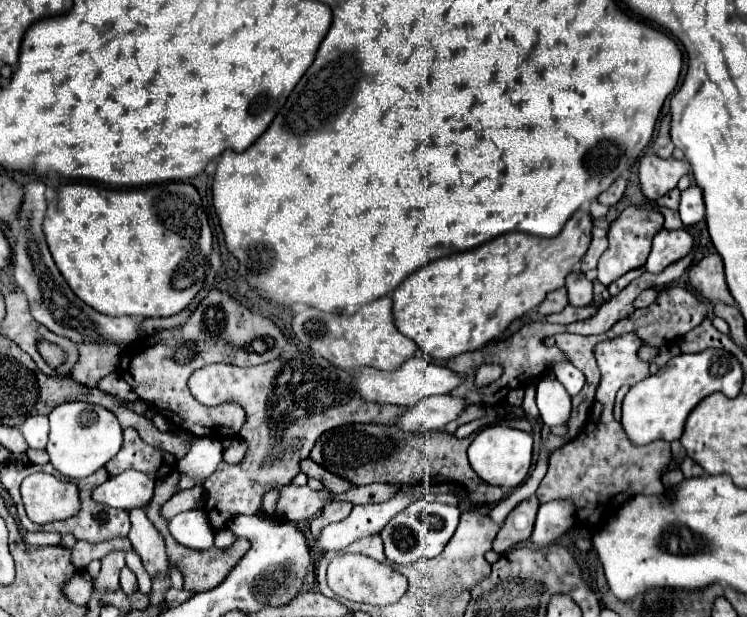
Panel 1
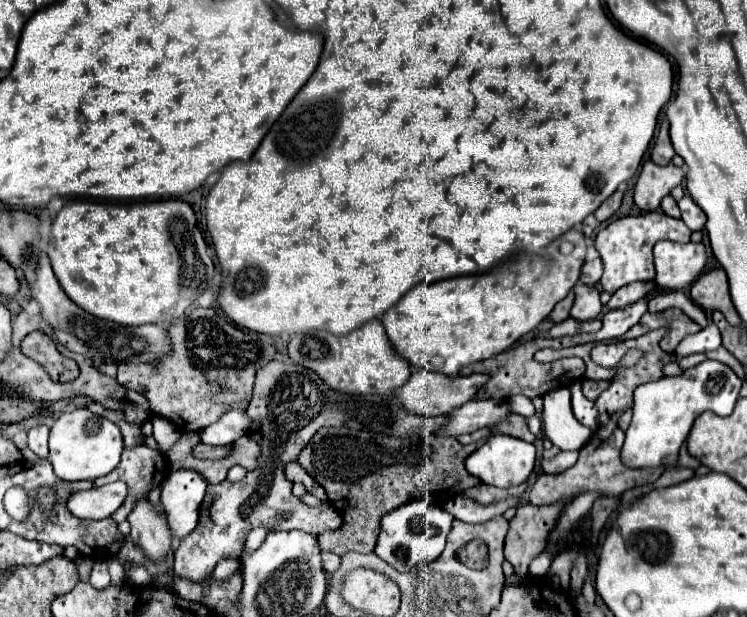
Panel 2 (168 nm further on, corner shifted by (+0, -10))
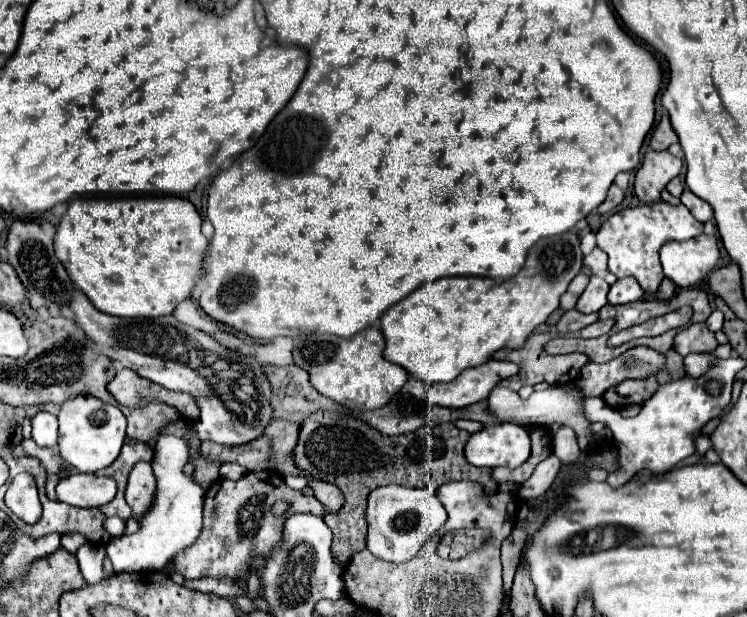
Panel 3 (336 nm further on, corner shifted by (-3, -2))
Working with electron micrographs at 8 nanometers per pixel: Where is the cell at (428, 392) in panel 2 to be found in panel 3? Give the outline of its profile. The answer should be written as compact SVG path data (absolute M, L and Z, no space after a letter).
M489 360L489 362L481 364L481 366L467 368L453 382L429 384L427 386L427 396L437 406L465 408L469 404L485 400L487 394L493 390L493 386L499 380L509 378L513 374L517 374L517 366L513 362Z

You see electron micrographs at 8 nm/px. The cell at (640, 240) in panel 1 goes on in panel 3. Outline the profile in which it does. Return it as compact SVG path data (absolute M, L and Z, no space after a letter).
M667 202L641 204L637 208L625 208L615 212L597 232L597 246L609 256L609 272L617 278L633 276L645 292L657 292L663 276L659 262L659 248L669 240L689 240L703 232L703 224L683 206Z

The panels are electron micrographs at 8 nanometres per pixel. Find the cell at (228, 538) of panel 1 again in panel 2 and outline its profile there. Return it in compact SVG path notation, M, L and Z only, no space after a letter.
M224 558L224 560L220 560L218 566L214 568L212 576L216 576L216 582L228 580L228 576L232 576L234 570L238 570L238 566L240 566L240 562L238 562L236 558Z

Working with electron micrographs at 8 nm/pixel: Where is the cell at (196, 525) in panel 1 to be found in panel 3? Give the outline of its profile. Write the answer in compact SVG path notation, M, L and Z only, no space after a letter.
M161 434L155 444L153 472L157 478L155 504L139 522L139 532L131 536L111 538L107 544L107 556L113 562L115 572L159 572L169 560L193 544L201 532L201 510L206 491L195 482L193 476L183 474L183 466L189 460L189 448L183 438L175 434Z

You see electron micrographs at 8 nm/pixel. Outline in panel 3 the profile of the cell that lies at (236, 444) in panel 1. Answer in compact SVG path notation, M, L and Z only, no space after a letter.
M223 464L221 466L221 476L223 478L229 478L229 480L239 480L241 476L245 476L247 470L239 464Z

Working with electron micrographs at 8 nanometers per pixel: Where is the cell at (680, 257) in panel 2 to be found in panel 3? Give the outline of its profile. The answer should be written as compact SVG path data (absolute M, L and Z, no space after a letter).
M701 234L683 242L667 242L661 248L663 274L679 288L689 288L707 274L719 262L717 238Z

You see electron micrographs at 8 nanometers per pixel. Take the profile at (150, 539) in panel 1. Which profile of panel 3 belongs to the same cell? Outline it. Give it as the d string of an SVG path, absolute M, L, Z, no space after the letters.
M137 464L137 468L133 468L129 474L125 498L133 508L135 520L141 520L149 512L149 506L155 500L155 476L151 464Z

